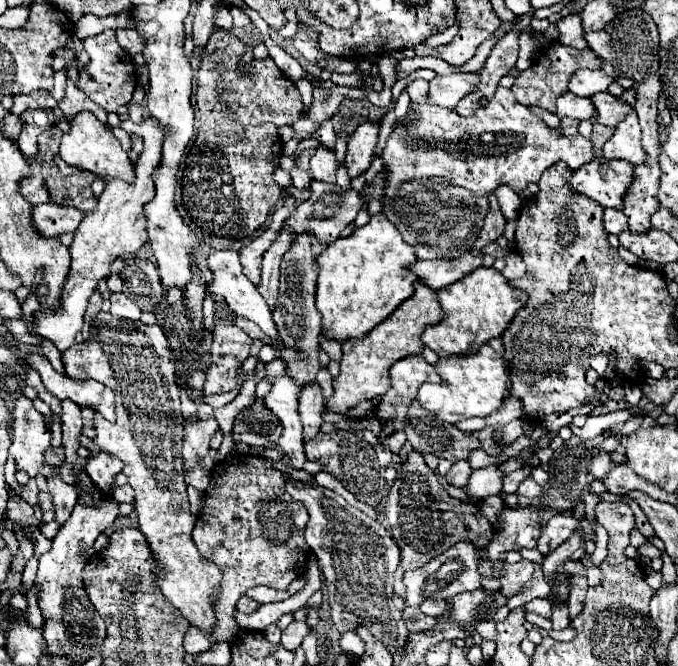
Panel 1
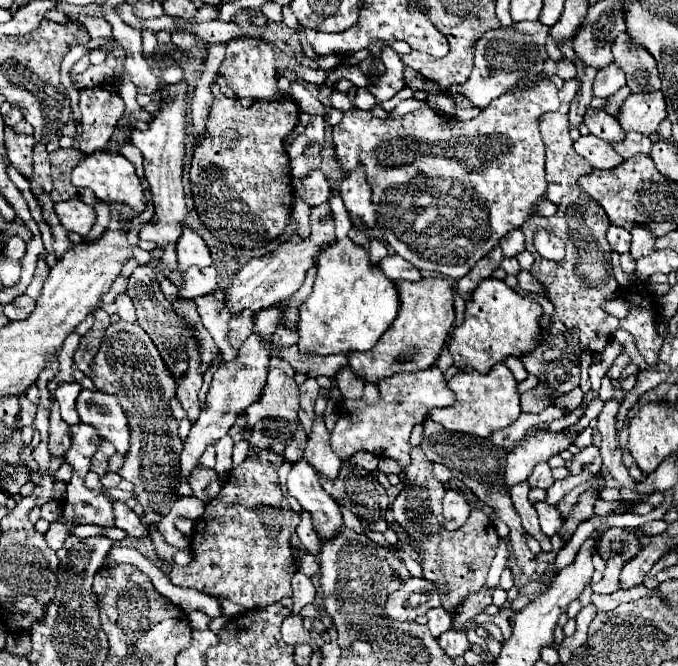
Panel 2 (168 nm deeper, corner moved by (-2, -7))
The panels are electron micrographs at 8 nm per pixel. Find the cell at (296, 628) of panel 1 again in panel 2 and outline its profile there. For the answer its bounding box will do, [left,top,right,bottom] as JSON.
[282,614,310,646]

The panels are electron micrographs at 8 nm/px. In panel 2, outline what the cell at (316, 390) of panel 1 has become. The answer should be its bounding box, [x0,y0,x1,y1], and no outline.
[304,418,342,480]

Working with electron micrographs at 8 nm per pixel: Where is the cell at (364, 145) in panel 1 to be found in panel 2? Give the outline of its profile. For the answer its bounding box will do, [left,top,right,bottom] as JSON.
[340,166,376,230]

